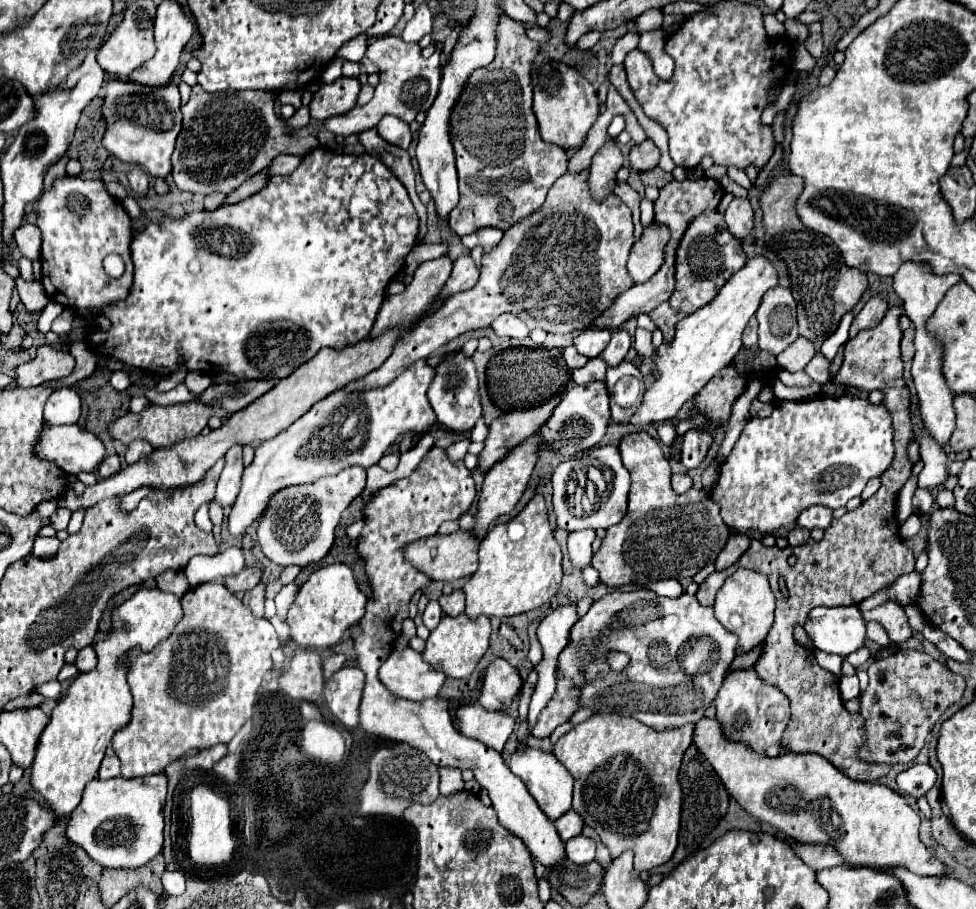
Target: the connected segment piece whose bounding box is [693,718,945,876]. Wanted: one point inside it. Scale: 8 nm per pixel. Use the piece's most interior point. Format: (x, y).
(805, 798)

